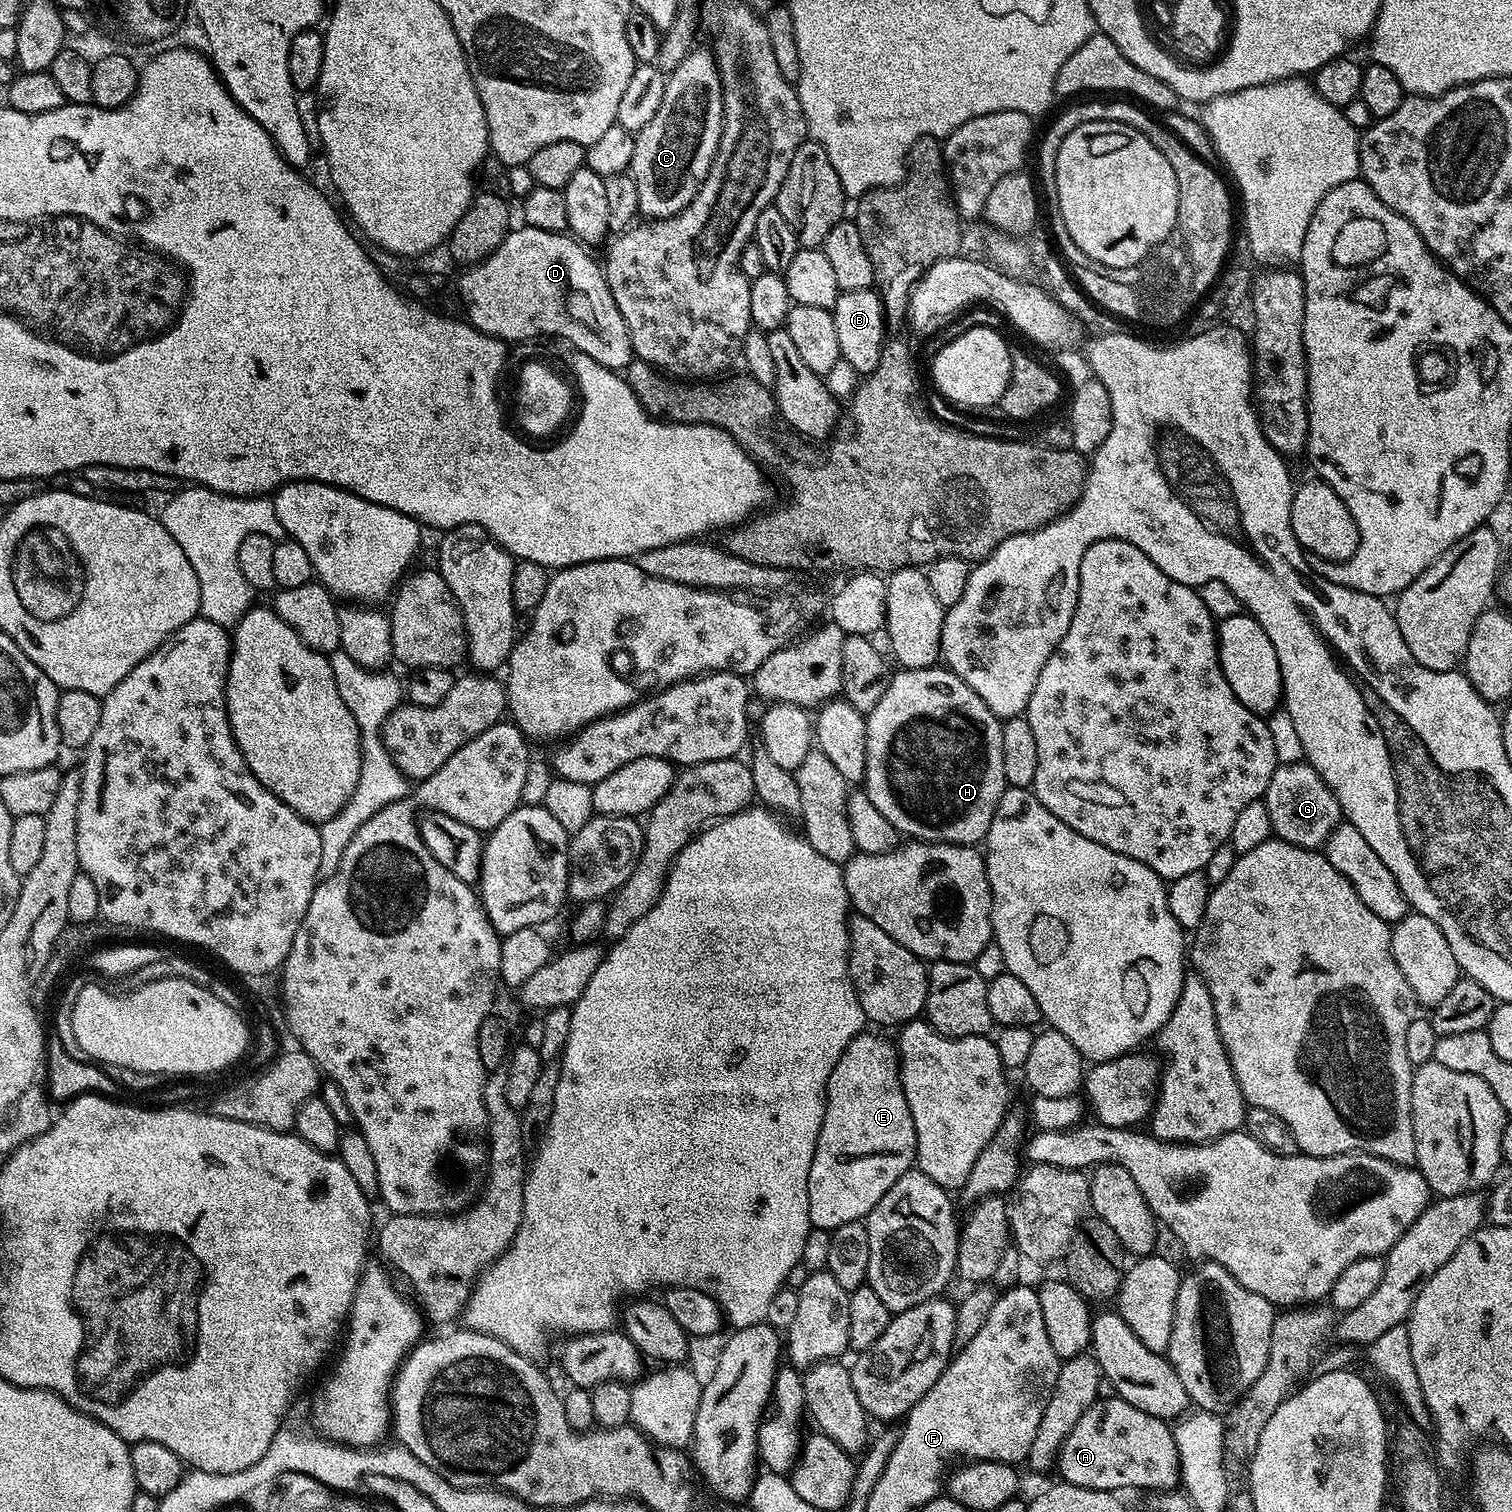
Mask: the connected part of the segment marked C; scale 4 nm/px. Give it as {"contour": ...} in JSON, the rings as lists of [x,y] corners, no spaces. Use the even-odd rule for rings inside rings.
{"contour":[[[689,51],[687,58],[677,68],[671,69],[666,94],[662,94],[662,106],[658,106],[658,114],[654,114],[652,121],[635,133],[630,175],[638,186],[640,216],[648,220],[665,220],[676,216],[691,202],[694,194],[698,194],[720,145],[720,135],[724,129],[724,95],[720,72],[716,69],[716,57],[711,51],[696,51]]]}

